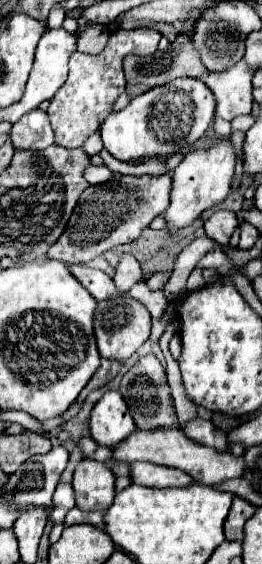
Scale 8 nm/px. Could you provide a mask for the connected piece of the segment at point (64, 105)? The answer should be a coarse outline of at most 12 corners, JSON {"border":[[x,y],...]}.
{"border":[[153,29],[75,51],[49,105],[57,145],[83,147],[125,91],[125,55],[153,55]]}

